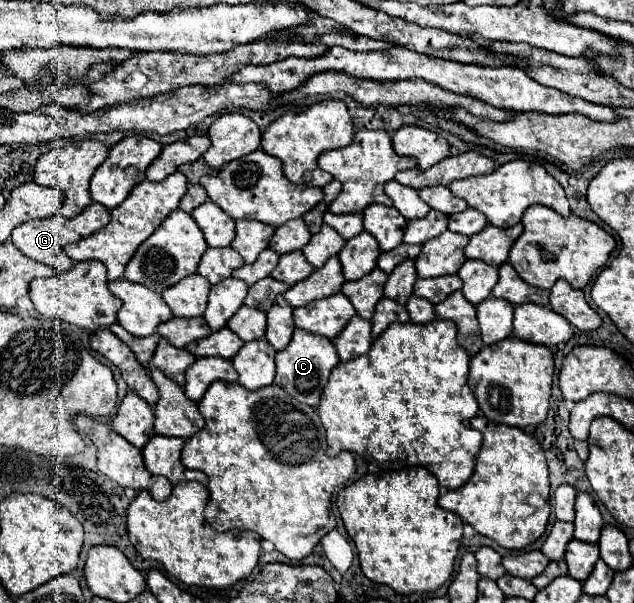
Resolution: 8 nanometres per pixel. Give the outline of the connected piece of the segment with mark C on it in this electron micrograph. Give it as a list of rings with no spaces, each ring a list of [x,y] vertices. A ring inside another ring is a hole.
[[[295,329],[291,343],[283,351],[277,351],[275,363],[277,363],[275,383],[279,387],[283,387],[285,391],[289,391],[289,395],[293,399],[315,407],[315,405],[319,405],[321,391],[329,379],[331,369],[339,363],[339,355],[333,347],[331,339],[317,335],[317,333],[309,333],[305,329]]]

